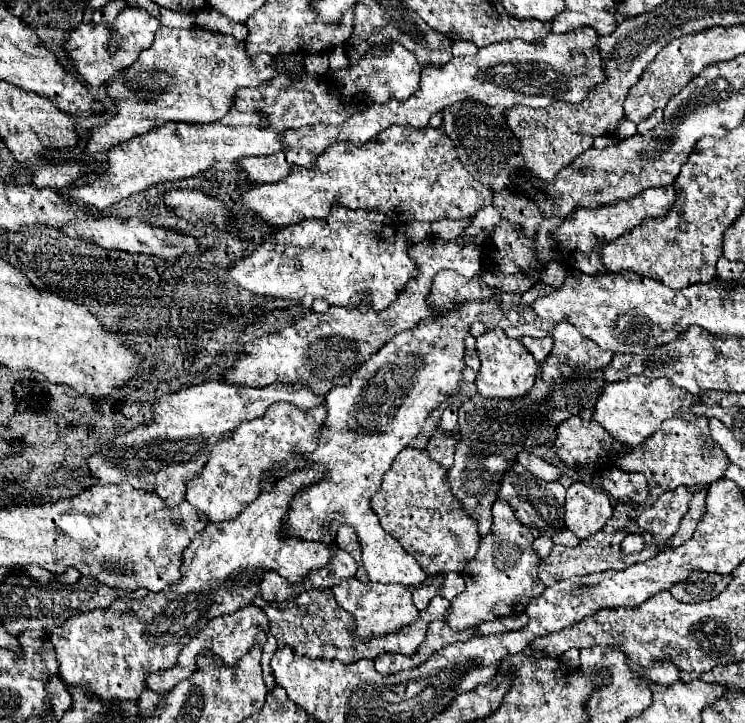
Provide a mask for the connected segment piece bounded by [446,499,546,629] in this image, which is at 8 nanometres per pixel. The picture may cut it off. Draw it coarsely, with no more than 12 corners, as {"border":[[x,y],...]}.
{"border":[[508,503],[464,569],[446,623],[476,627],[542,595],[532,529]]}

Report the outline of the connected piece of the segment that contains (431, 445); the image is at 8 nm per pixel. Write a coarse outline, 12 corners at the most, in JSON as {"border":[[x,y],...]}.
{"border":[[438,425],[426,453],[444,469],[454,465],[460,429],[446,433]]}

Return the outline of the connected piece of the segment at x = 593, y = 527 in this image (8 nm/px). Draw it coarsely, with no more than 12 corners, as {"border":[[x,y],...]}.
{"border":[[574,481],[566,527],[588,539],[612,517],[606,491]]}

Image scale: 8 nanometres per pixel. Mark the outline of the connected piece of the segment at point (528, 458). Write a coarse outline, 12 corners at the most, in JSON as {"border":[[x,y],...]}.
{"border":[[522,451],[516,455],[532,475],[542,481],[560,477],[552,463]]}

